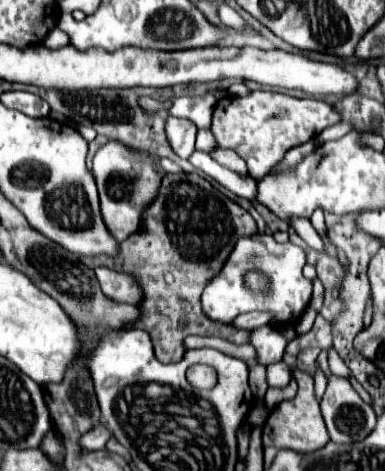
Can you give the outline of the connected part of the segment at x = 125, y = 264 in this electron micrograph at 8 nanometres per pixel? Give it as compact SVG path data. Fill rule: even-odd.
M183 172L163 178L161 192L149 206L149 212L145 212L143 222L147 224L147 232L121 242L117 256L81 258L87 266L107 266L125 272L141 286L143 298L137 304L141 316L135 324L127 324L125 330L145 330L151 336L155 356L163 364L177 362L185 356L183 340L191 334L219 336L233 344L247 344L251 332L209 320L201 310L199 294L211 274L217 274L223 266L235 242L257 232L251 214L213 188L207 178L195 172Z

